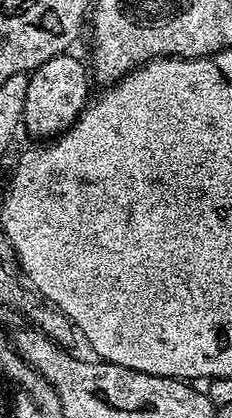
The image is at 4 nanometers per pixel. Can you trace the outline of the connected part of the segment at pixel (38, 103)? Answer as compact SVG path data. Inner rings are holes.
M72 53L57 55L43 62L35 71L28 73L27 98L23 105L23 128L33 138L51 138L61 135L81 115L88 103L89 72L84 64Z

